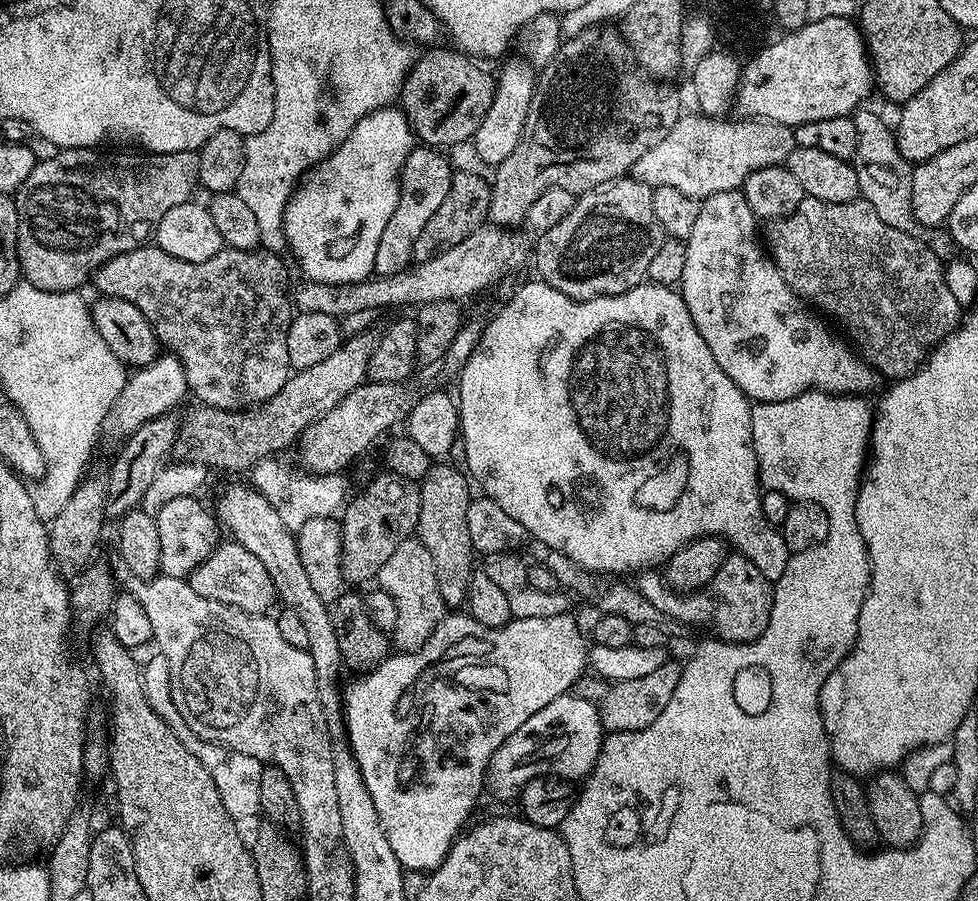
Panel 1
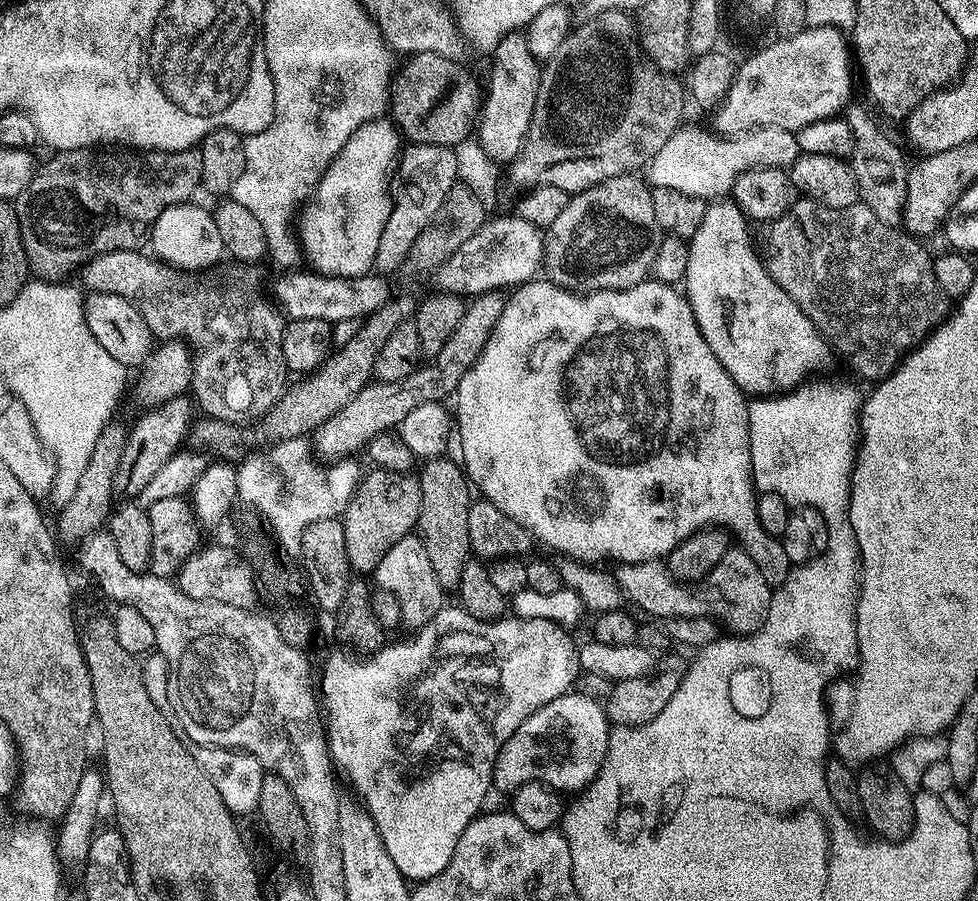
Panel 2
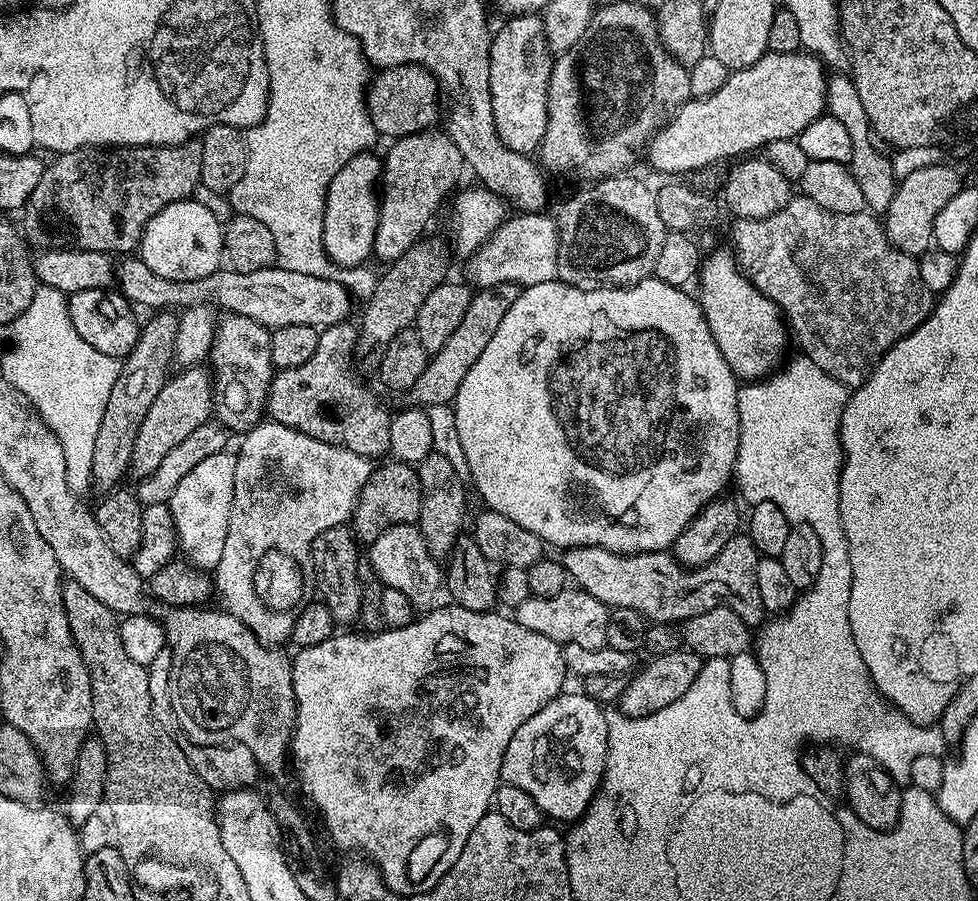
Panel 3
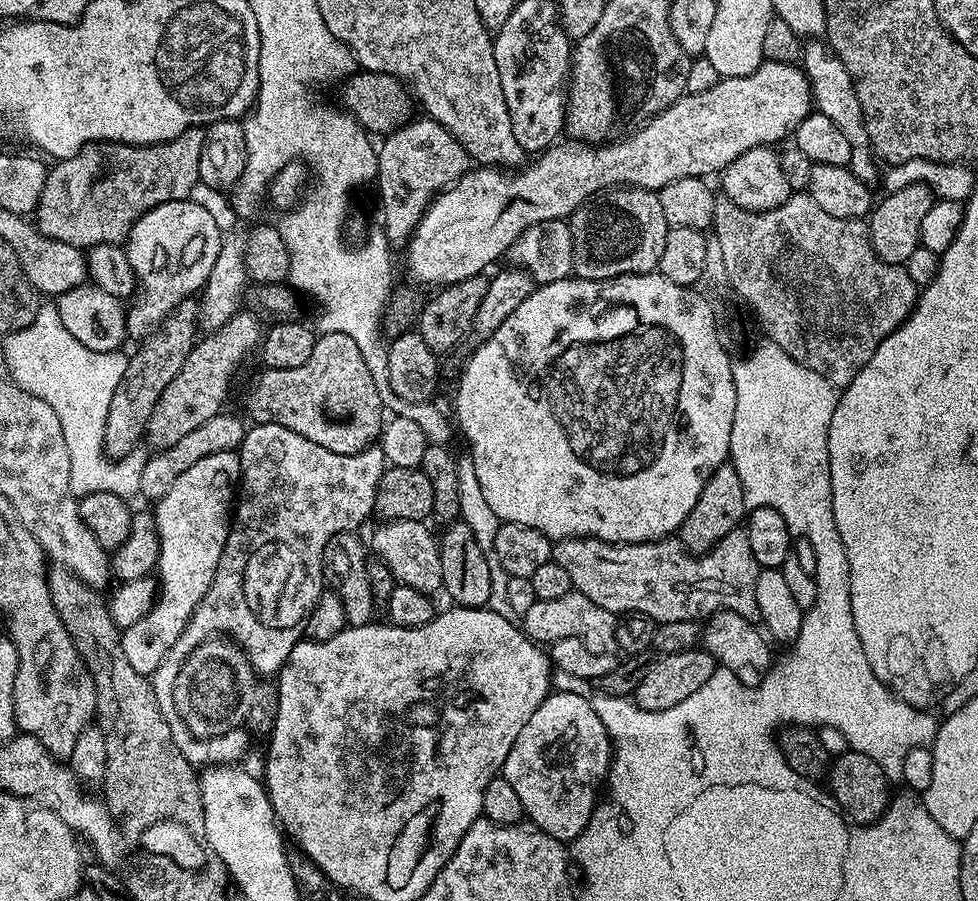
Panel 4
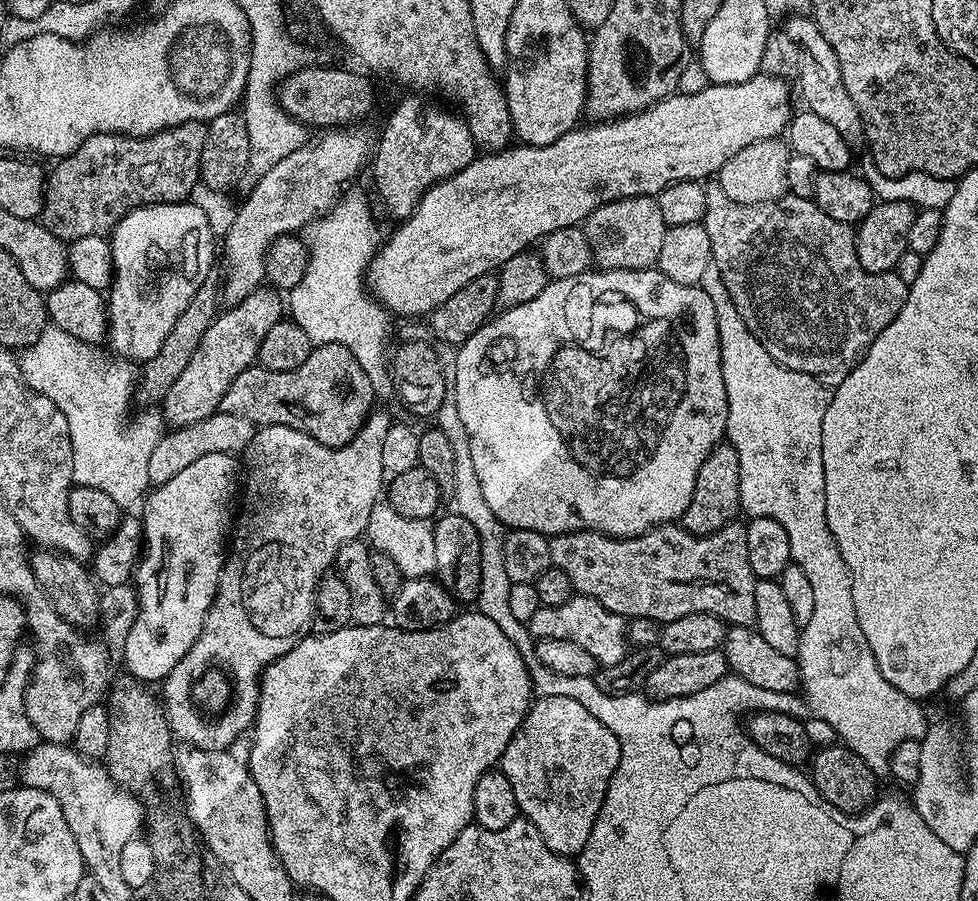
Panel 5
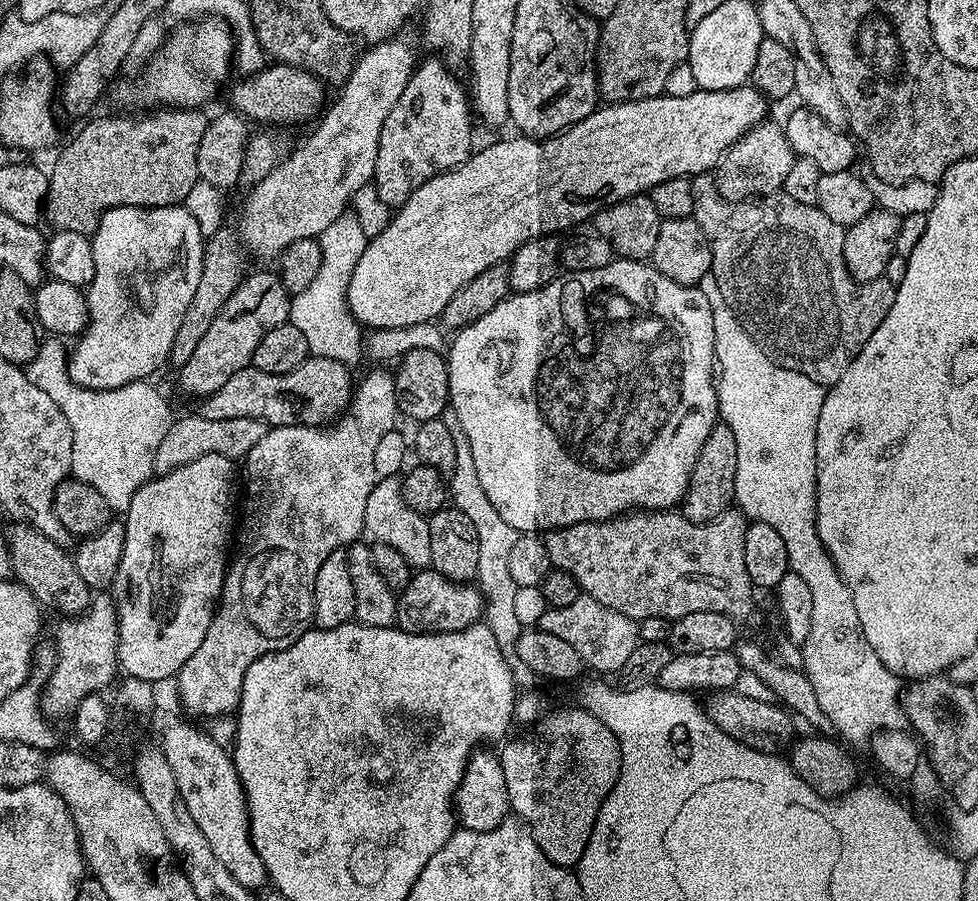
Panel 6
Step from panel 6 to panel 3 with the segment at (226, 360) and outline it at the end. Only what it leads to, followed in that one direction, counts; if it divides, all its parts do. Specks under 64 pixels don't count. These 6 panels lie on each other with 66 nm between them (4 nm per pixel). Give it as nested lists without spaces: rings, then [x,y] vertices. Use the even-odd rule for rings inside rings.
[[[193,366],[177,371],[165,384],[162,390],[158,390],[158,398],[150,410],[146,410],[146,419],[138,430],[138,438],[134,438],[134,454],[132,455],[131,475],[137,481],[146,478],[154,469],[198,426],[209,423],[214,416],[214,393],[212,391],[212,378],[207,367]]]

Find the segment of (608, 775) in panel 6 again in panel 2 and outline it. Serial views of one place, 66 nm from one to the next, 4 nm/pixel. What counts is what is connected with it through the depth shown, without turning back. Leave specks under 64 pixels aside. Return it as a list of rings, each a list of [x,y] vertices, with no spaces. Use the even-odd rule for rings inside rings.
[[[574,690],[566,696],[554,698],[554,702],[530,714],[530,718],[526,718],[526,722],[522,722],[522,726],[518,726],[514,734],[510,734],[506,746],[502,746],[496,759],[492,783],[505,794],[515,792],[516,788],[523,784],[542,784],[556,794],[579,793],[591,784],[600,767],[604,765],[609,731],[610,721],[605,705],[601,701],[580,696]]]

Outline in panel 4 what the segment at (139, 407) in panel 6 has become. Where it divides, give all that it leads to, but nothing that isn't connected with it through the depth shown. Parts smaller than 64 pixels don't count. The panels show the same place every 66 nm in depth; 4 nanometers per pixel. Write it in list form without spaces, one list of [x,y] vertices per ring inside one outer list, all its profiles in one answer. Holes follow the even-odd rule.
[[[55,306],[41,307],[40,313],[26,326],[17,332],[7,333],[3,337],[4,348],[2,354],[8,363],[8,375],[17,386],[42,398],[58,414],[58,422],[62,422],[62,438],[66,438],[66,450],[70,450],[70,490],[72,495],[79,498],[86,494],[109,492],[125,498],[140,496],[142,486],[142,466],[146,459],[143,451],[137,450],[121,456],[110,458],[104,452],[104,431],[106,430],[106,414],[110,410],[110,400],[114,398],[114,390],[122,382],[126,374],[128,356],[123,351],[99,352],[86,350],[78,338],[74,338],[62,326],[62,318],[58,316]]]

